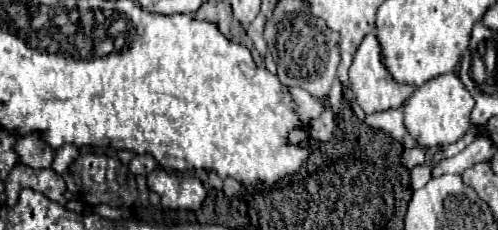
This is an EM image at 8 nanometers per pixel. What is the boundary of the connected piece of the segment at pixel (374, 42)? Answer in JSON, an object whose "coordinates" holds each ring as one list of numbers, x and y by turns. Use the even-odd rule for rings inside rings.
{"coordinates":[[368,33,362,41,362,45,358,47,356,55,354,55,354,61,350,65,350,87,352,87,352,93,354,93,354,99,356,103,362,107,362,111,366,115,372,115,372,113,380,113,380,111,386,111,386,109,400,109,404,105,404,101,412,95,414,87,412,85,400,85,396,83,386,67,382,65,382,53,380,53,380,45,378,45,378,39,374,33]]}

